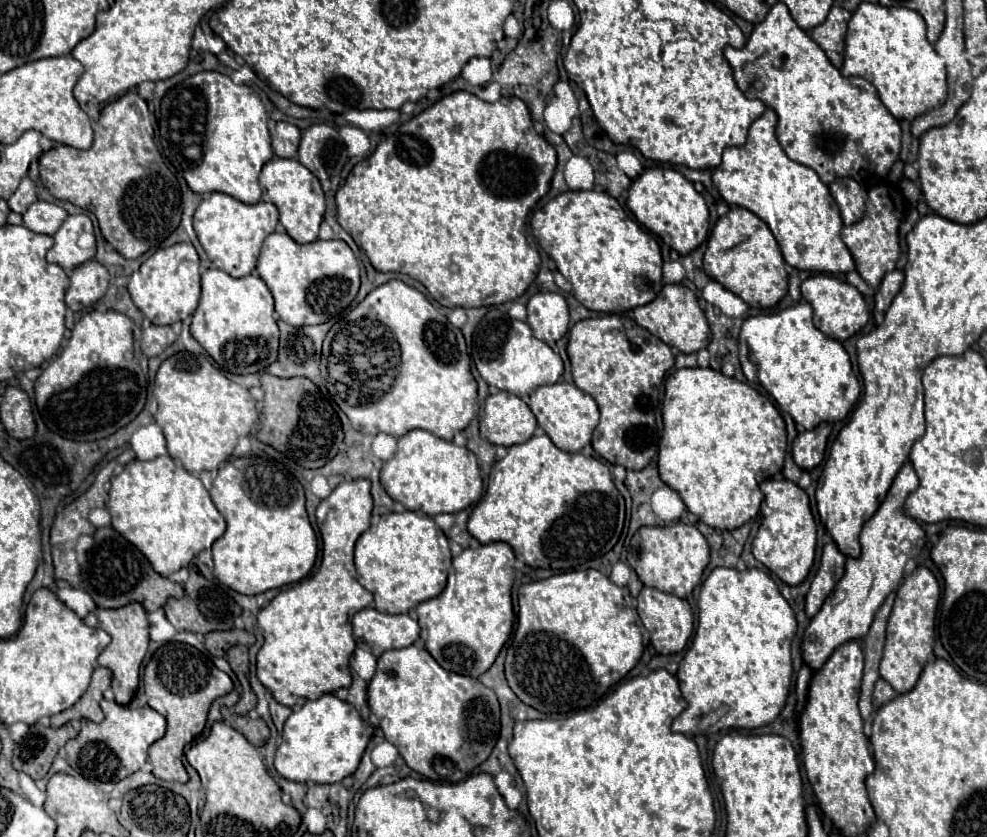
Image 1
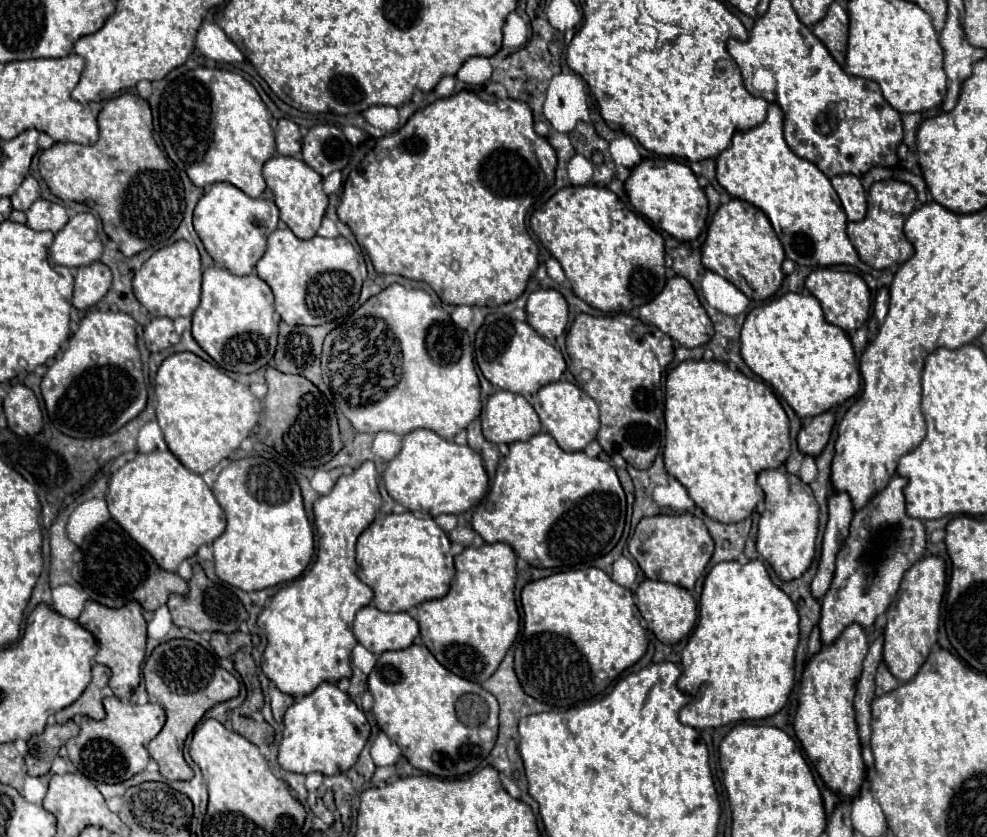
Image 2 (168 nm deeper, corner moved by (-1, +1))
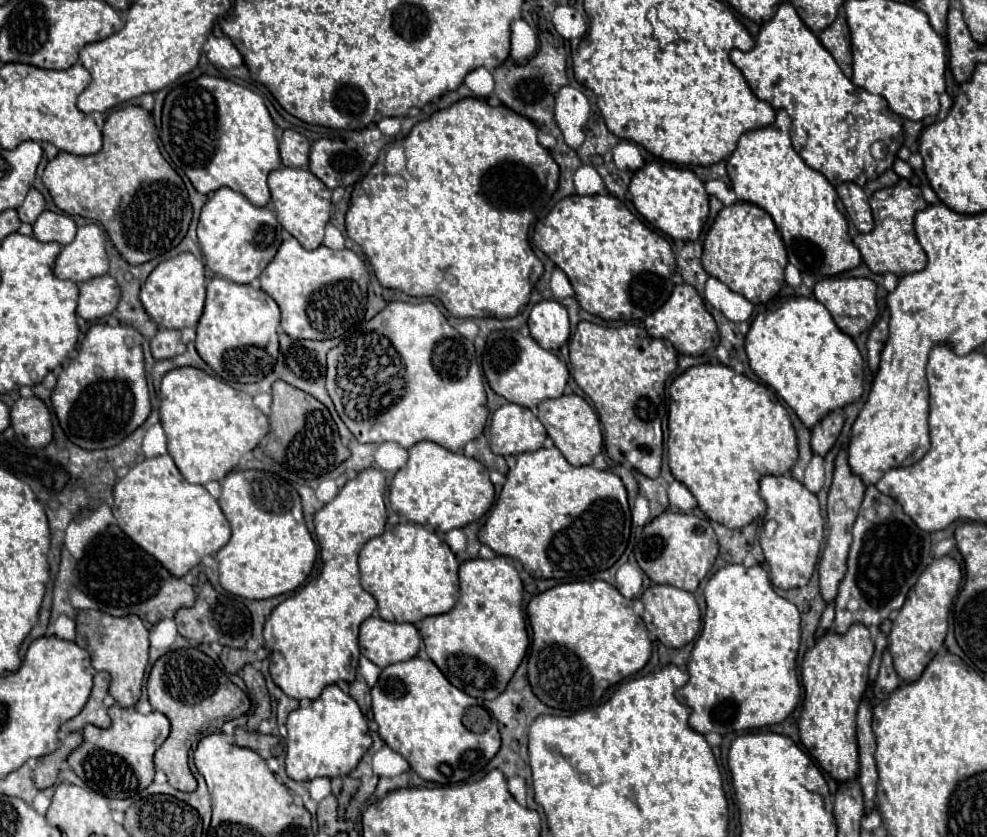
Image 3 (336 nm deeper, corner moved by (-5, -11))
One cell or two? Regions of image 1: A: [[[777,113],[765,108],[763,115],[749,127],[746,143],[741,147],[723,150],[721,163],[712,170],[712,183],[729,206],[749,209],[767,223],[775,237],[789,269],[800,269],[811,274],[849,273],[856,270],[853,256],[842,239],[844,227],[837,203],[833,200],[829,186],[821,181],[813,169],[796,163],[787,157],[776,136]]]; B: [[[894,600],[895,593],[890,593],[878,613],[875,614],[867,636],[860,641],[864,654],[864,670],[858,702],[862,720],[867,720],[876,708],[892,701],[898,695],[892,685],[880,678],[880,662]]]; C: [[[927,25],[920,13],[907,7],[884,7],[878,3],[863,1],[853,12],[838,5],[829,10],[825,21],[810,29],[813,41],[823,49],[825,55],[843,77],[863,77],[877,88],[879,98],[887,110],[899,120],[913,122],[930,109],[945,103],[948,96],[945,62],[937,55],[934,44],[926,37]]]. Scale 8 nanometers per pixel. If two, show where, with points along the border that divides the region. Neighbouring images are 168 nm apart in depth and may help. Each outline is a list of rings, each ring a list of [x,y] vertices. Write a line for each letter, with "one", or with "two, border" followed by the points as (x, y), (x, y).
A: one
B: two, border (880, 678), (873, 685), (871, 694), (871, 702), (875, 708)
C: two, border (852, 12), (848, 18), (843, 60), (840, 68)

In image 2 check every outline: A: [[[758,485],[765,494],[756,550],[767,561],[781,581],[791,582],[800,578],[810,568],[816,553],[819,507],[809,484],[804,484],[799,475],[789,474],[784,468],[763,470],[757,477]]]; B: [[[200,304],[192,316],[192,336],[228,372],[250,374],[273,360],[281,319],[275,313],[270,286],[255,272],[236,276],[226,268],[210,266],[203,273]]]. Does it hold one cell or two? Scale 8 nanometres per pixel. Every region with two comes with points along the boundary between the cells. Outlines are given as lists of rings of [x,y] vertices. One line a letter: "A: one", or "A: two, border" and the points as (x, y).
A: one
B: one

